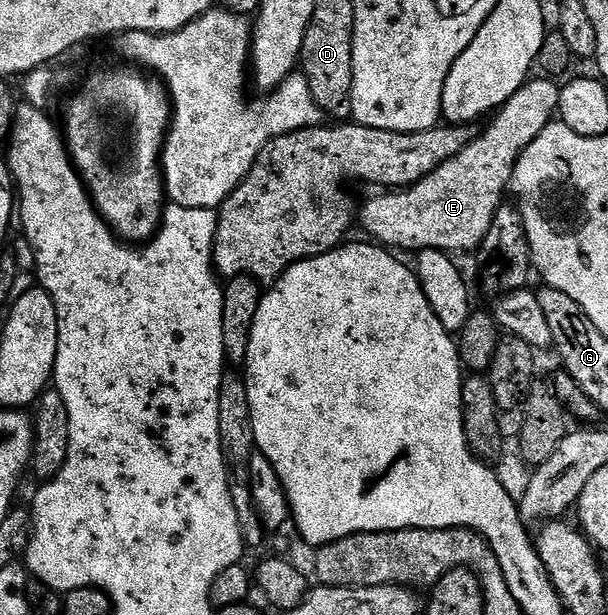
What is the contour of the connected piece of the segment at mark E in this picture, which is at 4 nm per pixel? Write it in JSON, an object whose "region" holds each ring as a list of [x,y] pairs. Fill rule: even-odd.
{"region":[[[533,77],[523,84],[521,88],[508,101],[505,102],[504,107],[496,112],[493,124],[490,125],[486,131],[485,136],[474,138],[473,142],[469,143],[467,149],[463,153],[459,153],[455,157],[448,159],[439,169],[432,171],[427,177],[413,184],[413,186],[406,189],[389,189],[384,193],[385,195],[373,195],[365,204],[360,204],[359,207],[359,223],[365,226],[365,231],[370,240],[376,241],[378,244],[384,245],[389,249],[396,249],[401,251],[413,251],[412,253],[420,253],[423,251],[443,251],[446,253],[454,253],[453,251],[473,251],[482,246],[487,237],[487,233],[491,229],[491,223],[495,221],[497,210],[506,202],[505,195],[509,191],[509,182],[513,180],[514,164],[524,152],[532,145],[532,142],[540,138],[541,135],[548,132],[551,124],[554,122],[555,116],[558,114],[561,105],[561,87],[558,86],[554,80],[548,77]]]}

